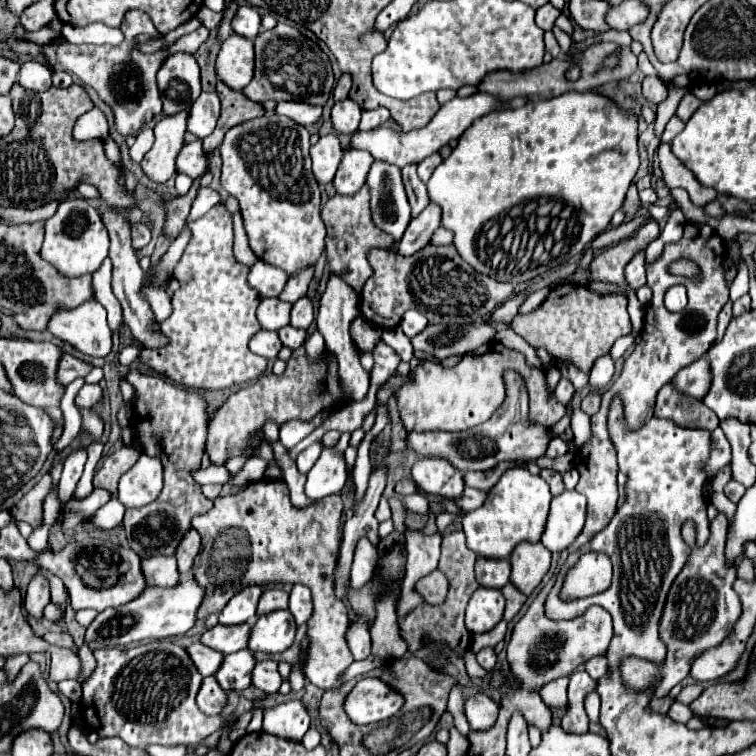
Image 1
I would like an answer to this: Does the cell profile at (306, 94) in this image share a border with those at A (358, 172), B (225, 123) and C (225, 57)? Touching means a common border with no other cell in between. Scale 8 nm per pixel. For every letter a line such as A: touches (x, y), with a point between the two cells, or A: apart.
A: apart
B: touches (249, 98)
C: touches (254, 66)

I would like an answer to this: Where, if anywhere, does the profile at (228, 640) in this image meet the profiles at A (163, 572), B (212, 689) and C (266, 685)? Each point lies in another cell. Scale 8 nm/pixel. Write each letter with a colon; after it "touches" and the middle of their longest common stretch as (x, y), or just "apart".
A: apart
B: apart
C: apart

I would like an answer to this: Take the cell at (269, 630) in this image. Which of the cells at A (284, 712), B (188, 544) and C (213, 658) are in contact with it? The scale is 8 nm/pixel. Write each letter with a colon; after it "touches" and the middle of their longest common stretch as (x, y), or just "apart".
A: apart
B: apart
C: apart

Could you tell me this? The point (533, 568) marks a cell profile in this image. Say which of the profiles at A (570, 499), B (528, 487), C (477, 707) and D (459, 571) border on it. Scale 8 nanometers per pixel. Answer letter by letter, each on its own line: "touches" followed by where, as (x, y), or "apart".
A: touches (545, 546)
B: touches (520, 543)
C: apart
D: apart

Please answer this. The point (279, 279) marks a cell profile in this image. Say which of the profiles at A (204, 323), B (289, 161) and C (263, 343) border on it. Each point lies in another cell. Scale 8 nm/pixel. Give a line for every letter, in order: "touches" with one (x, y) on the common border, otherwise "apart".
A: touches (250, 285)
B: touches (274, 266)
C: apart

